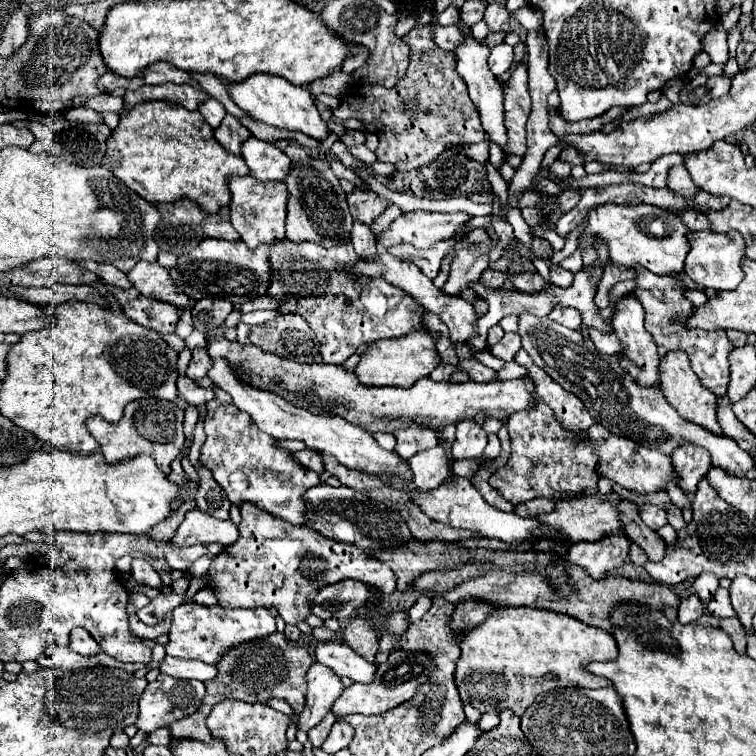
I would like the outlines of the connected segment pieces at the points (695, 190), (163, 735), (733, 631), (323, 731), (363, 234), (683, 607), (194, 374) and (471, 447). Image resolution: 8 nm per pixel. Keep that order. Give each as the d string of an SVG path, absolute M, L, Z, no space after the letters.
M673 166L669 170L669 178L667 178L667 186L675 188L675 192L681 192L685 198L695 198L701 192L701 186L697 186L687 168L685 166Z
M159 728L159 730L151 732L147 736L147 742L149 744L165 744L165 746L169 746L171 744L171 732L169 732L169 728Z
M725 618L723 624L721 624L721 628L731 636L737 652L739 654L745 652L745 644L747 644L747 640L745 640L745 628L739 624L739 620L737 618Z
M327 712L327 716L315 728L309 730L309 740L311 740L313 748L319 748L323 744L323 740L327 738L327 734L335 722L337 722L337 716L333 712Z
M355 222L351 230L351 244L355 246L355 252L359 258L371 258L377 254L377 240L369 226Z
M689 596L687 600L681 600L677 612L679 612L679 622L689 624L689 622L695 622L703 616L705 606L701 604L701 600L697 596Z
M195 348L193 350L193 360L187 368L187 376L191 380L201 380L207 376L207 372L211 370L211 362L209 362L209 354L207 348Z
M463 420L457 424L457 438L453 442L453 456L455 460L471 460L473 456L481 456L488 443L488 435L475 420Z

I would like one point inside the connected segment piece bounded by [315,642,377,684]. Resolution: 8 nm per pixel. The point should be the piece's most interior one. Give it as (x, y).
(344, 661)

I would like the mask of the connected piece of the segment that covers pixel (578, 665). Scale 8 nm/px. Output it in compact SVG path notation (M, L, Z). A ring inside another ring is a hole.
M499 608L495 610L487 622L479 624L475 630L465 632L461 638L461 660L455 668L455 684L463 702L471 702L481 714L485 712L501 712L503 708L511 708L517 716L523 716L525 708L533 704L535 696L553 688L605 688L611 686L607 678L599 678L591 674L585 666L601 660L615 660L619 656L619 648L615 638L603 628L595 628L583 624L581 620L571 620L569 616L555 614L539 608Z

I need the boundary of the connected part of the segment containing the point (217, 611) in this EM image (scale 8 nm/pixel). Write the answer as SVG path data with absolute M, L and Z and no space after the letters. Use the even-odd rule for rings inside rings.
M187 602L173 610L173 624L169 628L169 642L165 648L167 648L167 654L175 658L217 664L223 652L229 652L231 648L243 642L271 636L275 630L277 630L275 618L267 608L243 610L243 608L223 608L219 604L203 606L197 602Z

